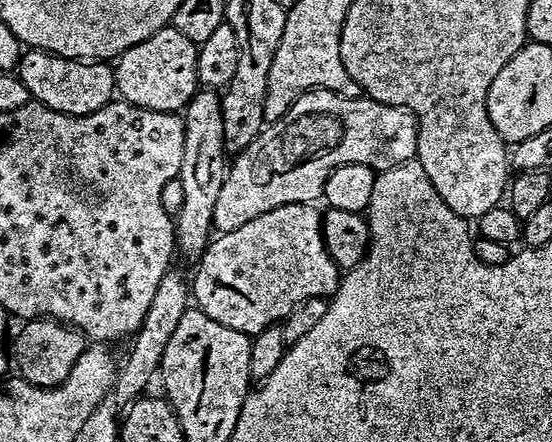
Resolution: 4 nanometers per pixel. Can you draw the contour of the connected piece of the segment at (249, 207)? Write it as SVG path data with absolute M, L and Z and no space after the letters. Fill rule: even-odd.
M306 91L293 101L285 117L275 123L267 123L259 136L230 160L213 208L214 230L222 233L241 229L245 221L253 221L253 217L261 217L261 213L269 213L269 209L277 209L281 205L315 203L322 196L325 181L335 167L356 163L369 165L381 172L412 162L416 158L418 136L418 122L406 107L385 105L366 97L350 99L332 91Z

